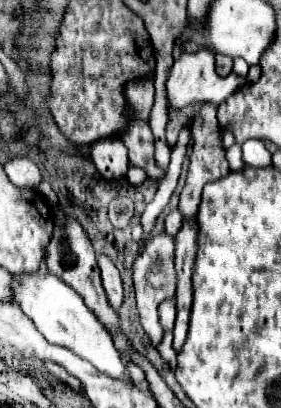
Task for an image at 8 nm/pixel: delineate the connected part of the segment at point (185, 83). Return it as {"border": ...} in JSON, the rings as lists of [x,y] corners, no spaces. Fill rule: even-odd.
{"border":[[[200,50],[196,54],[182,54],[168,70],[166,80],[166,92],[168,92],[168,108],[178,110],[188,104],[202,104],[202,102],[224,102],[230,94],[234,94],[246,80],[236,76],[234,72],[226,78],[218,76],[214,72],[214,54],[208,54],[208,50]]]}

